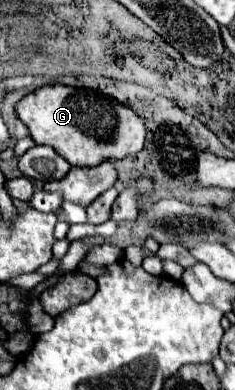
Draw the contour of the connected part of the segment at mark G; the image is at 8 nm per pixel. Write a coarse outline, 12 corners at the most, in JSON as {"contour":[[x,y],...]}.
{"contour":[[90,89],[16,103],[38,145],[92,167],[144,147],[144,121]]}

